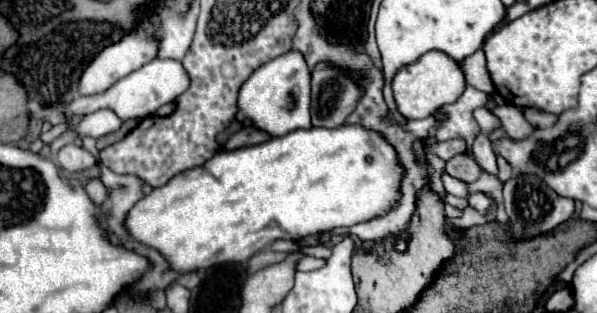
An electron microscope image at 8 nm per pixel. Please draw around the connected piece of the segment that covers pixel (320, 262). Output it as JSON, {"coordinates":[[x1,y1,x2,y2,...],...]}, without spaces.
{"coordinates":[[305,256,305,258,297,264,297,270,319,270,321,266,325,266,325,260,323,260,323,258]]}

